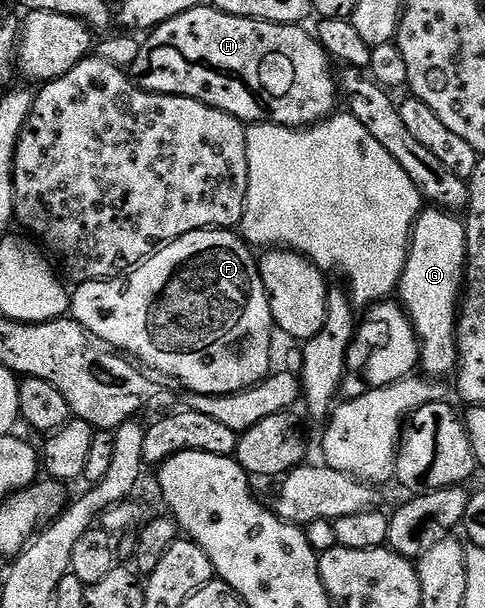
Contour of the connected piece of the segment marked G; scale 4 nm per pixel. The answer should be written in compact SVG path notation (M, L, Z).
M423 211L414 223L410 252L406 256L404 274L398 283L396 296L418 336L421 345L420 368L427 377L446 378L458 367L458 347L454 334L460 315L460 297L464 292L465 270L465 223L449 212Z

